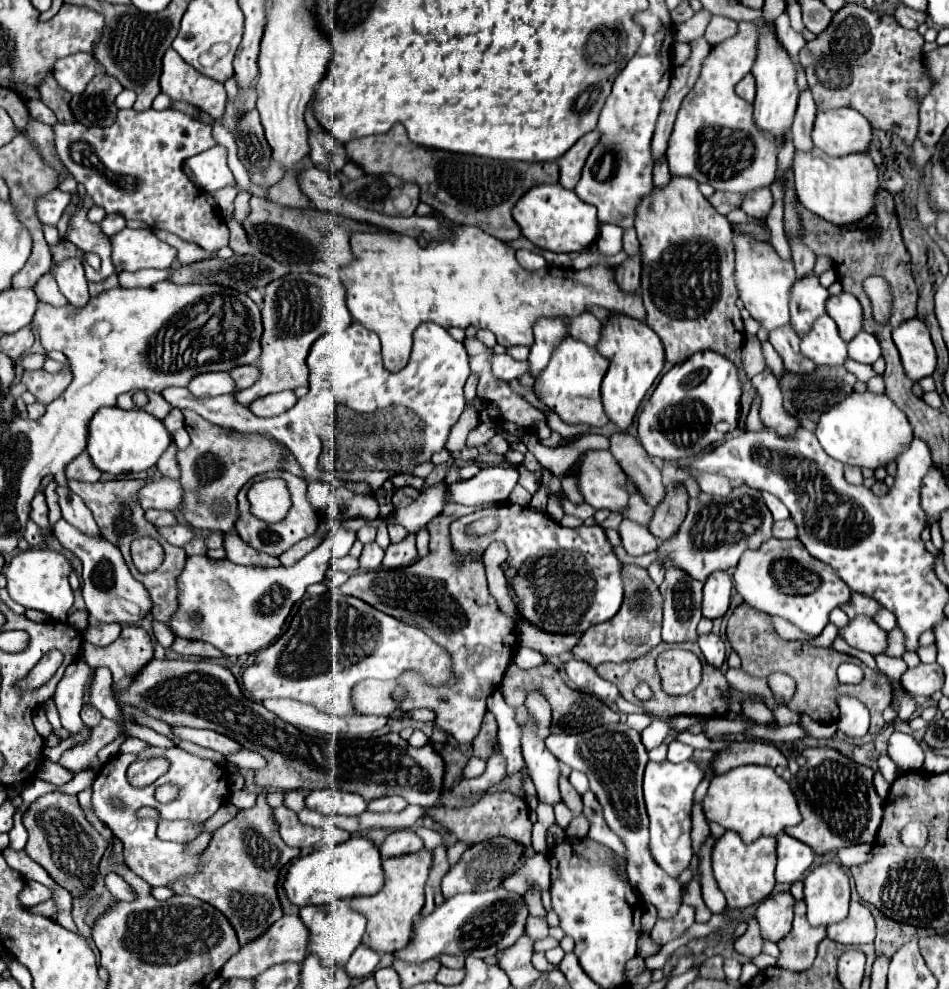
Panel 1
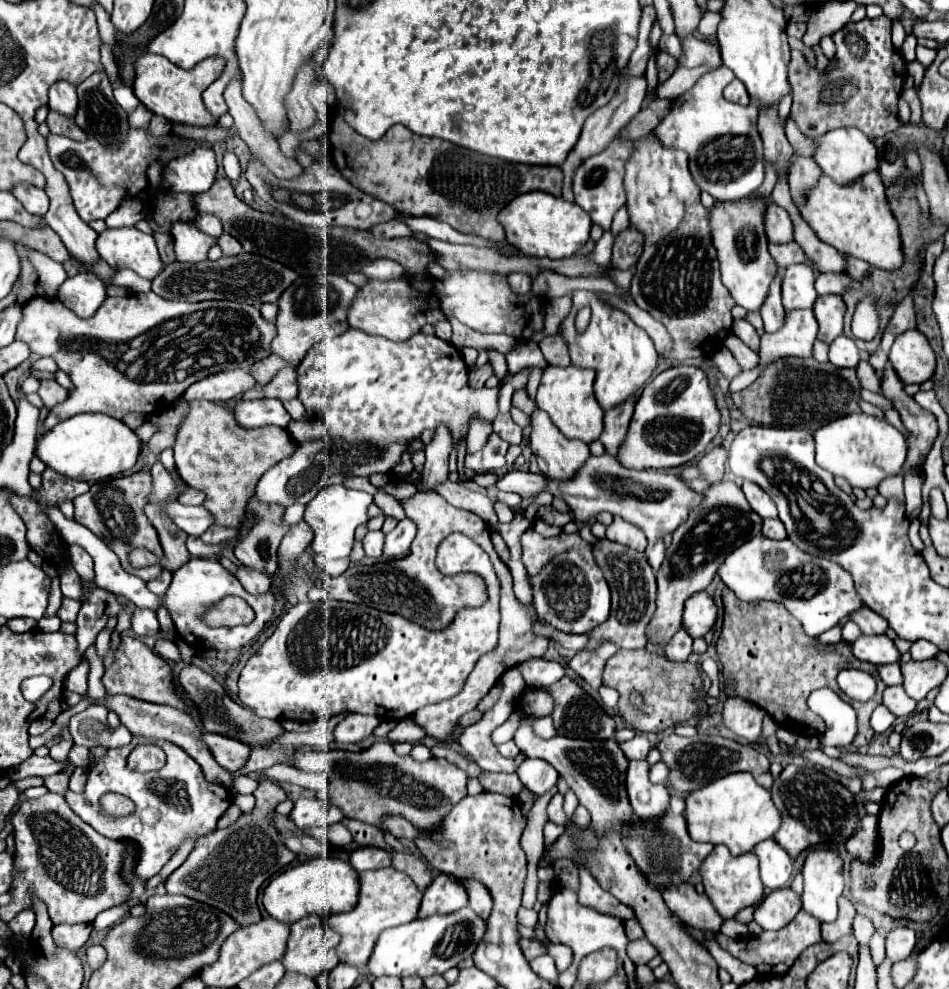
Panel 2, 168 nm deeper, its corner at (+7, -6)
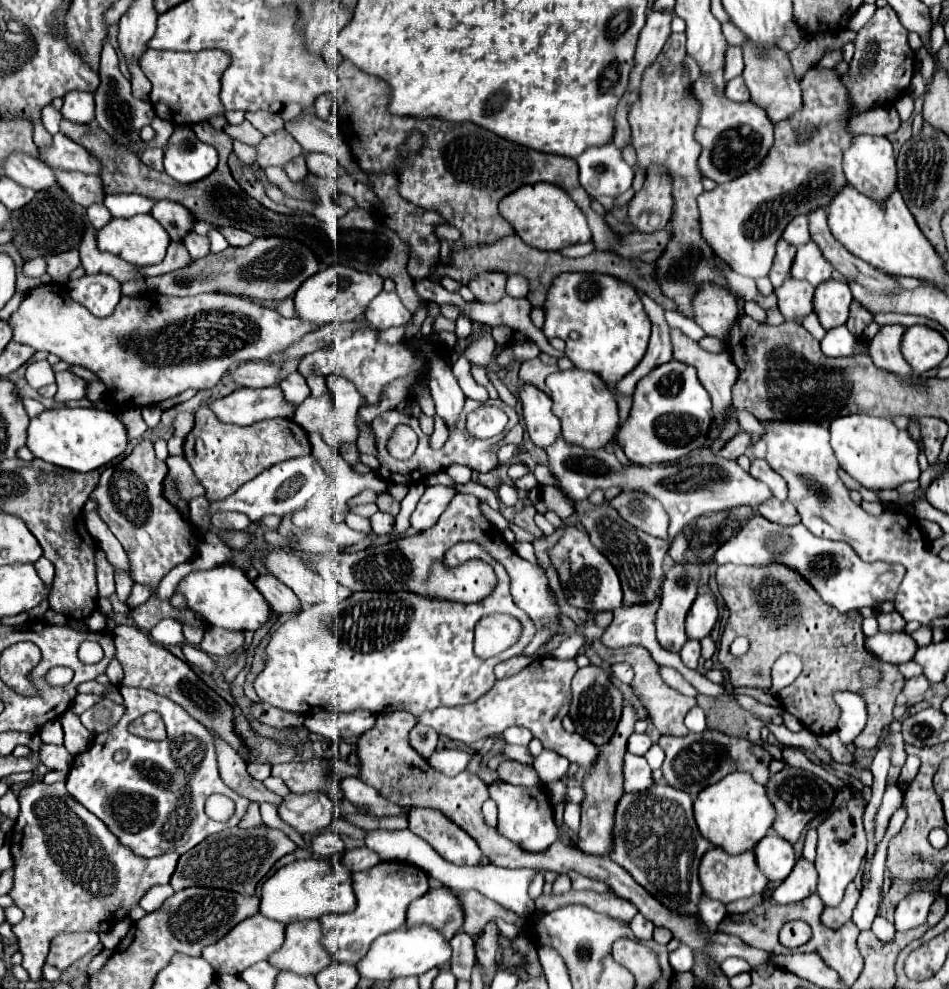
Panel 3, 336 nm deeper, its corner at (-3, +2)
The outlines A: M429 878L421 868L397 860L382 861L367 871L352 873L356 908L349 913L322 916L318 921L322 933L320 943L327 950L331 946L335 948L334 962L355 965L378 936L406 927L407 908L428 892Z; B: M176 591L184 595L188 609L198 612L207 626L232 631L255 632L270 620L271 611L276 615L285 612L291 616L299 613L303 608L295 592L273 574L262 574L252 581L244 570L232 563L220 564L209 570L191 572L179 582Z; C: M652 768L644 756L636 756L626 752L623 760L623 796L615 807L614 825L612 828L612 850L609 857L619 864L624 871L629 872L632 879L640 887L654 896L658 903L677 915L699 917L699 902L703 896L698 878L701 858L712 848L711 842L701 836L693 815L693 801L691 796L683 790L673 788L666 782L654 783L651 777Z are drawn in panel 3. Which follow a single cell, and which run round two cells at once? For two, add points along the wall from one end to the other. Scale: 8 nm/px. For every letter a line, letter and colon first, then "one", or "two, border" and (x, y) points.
A: one
B: two, border (254, 581), (253, 585), (269, 604), (270, 611)
C: two, border (654, 783), (642, 791), (624, 793)

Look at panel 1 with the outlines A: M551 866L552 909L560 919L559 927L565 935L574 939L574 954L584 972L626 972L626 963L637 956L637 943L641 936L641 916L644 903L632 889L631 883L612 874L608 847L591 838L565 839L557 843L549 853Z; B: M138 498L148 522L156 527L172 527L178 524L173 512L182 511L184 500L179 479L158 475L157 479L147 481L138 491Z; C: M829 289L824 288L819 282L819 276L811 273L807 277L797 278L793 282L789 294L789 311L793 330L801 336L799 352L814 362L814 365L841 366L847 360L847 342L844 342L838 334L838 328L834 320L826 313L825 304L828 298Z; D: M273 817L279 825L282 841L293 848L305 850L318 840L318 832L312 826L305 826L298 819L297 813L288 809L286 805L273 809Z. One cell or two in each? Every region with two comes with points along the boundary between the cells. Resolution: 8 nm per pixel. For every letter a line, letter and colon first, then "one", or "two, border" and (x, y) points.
A: one
B: two, border (145, 511), (149, 508), (154, 508), (172, 512)
C: two, border (825, 313), (820, 315), (812, 323), (809, 331), (801, 337)
D: one

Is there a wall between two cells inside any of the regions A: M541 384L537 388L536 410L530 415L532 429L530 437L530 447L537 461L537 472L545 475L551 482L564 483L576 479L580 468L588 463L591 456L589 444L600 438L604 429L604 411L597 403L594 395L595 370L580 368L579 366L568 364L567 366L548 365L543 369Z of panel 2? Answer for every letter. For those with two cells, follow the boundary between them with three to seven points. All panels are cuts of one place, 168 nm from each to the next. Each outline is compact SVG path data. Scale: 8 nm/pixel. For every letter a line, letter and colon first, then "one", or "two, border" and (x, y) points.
A: two, border (536, 407), (542, 409), (550, 421), (567, 437), (580, 439), (588, 445)

